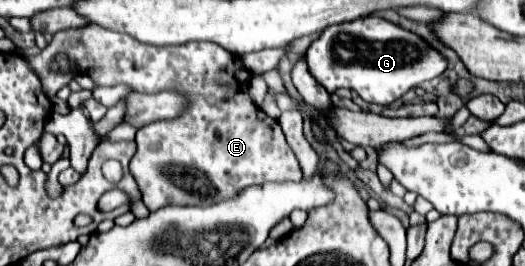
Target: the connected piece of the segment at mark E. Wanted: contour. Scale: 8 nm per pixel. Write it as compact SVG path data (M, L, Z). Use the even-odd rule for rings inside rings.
M87 24L81 28L61 30L59 34L53 36L53 42L43 52L39 52L37 56L23 54L23 58L27 60L31 70L39 76L43 84L43 92L49 98L55 98L57 92L79 74L91 76L91 80L97 86L125 84L131 90L145 92L145 94L171 90L187 96L187 108L183 110L181 116L147 124L139 128L135 136L137 152L131 158L129 168L141 190L141 200L151 212L159 210L161 206L211 206L237 196L247 186L265 184L265 182L299 182L301 178L299 162L293 150L289 148L279 122L267 116L249 98L251 72L245 68L239 56L227 52L219 44L187 42L181 46L149 46L149 44L137 42L127 34L99 28L95 24ZM59 54L71 60L69 74L61 76L59 72L51 70L51 62Z

